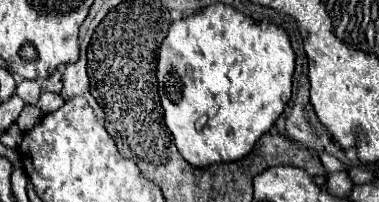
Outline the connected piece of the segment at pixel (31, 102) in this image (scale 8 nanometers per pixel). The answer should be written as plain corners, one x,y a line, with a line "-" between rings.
20,80
16,86
16,94
28,104
28,106
36,106
42,90
40,84
36,80

